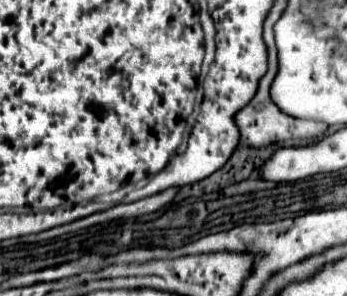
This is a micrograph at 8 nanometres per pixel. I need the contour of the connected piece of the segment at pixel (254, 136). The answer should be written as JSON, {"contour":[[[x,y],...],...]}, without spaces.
{"contour":[[[271,70],[261,78],[259,82],[259,90],[255,94],[255,98],[237,114],[237,126],[241,130],[241,144],[239,146],[251,146],[251,148],[261,148],[267,144],[275,144],[275,142],[285,142],[285,140],[299,140],[299,138],[315,138],[321,136],[327,130],[325,122],[317,122],[317,120],[299,120],[299,118],[291,118],[287,114],[283,114],[269,96],[269,88],[273,82],[273,74]]]}

